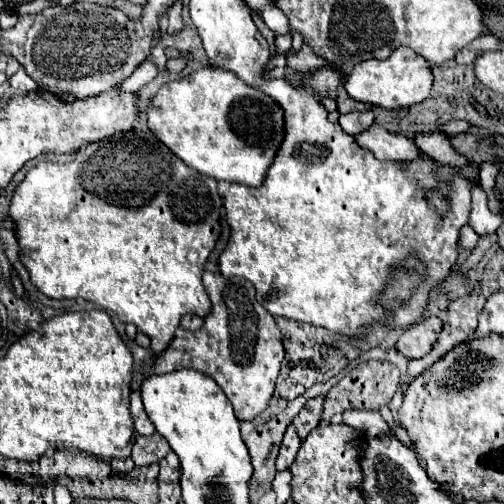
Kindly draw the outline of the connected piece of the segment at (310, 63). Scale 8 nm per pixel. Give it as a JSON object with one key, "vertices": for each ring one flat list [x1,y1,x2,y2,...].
{"vertices":[[306,44,302,46,302,50,298,54,288,52,286,58,288,58,288,70,296,72,296,74,304,74,304,76,308,76,308,72,312,72,312,68,324,68,324,62,326,62,324,58,316,56]]}

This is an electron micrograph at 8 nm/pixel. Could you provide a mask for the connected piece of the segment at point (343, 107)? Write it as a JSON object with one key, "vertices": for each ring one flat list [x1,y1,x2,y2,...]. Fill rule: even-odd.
{"vertices":[[340,84,340,96,336,98,336,104,338,104,338,112,340,112,340,114,348,114,348,112,354,112,354,110,364,112,364,110,370,110,370,108,372,108,372,106,368,106,368,104,362,104,362,102,352,100,352,98,346,94,346,90,344,90,342,84]]}

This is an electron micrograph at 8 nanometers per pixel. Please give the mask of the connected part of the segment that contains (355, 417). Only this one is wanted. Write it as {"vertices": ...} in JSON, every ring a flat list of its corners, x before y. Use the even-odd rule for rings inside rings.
{"vertices":[[348,410,342,414,344,424,360,430,364,436,376,436,390,432,388,424,382,420,380,412,368,412,368,410]]}

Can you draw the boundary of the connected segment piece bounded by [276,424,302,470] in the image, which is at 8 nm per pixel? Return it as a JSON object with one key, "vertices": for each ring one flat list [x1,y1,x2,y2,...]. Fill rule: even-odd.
{"vertices":[[290,424,286,434,284,434,284,440,282,440,282,446,280,446,280,454,278,454,278,460,276,460,276,468,278,470,288,470,300,450,300,444,302,440,296,436,296,430,294,426]]}

